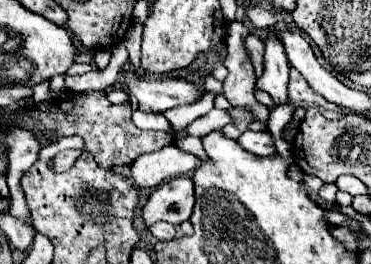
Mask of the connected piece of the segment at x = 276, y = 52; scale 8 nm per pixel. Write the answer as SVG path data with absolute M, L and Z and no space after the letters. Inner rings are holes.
M269 30L267 36L267 50L265 50L265 72L257 80L257 88L271 94L273 102L285 104L287 102L287 84L289 84L289 62L285 58L283 44L275 38L275 32Z

